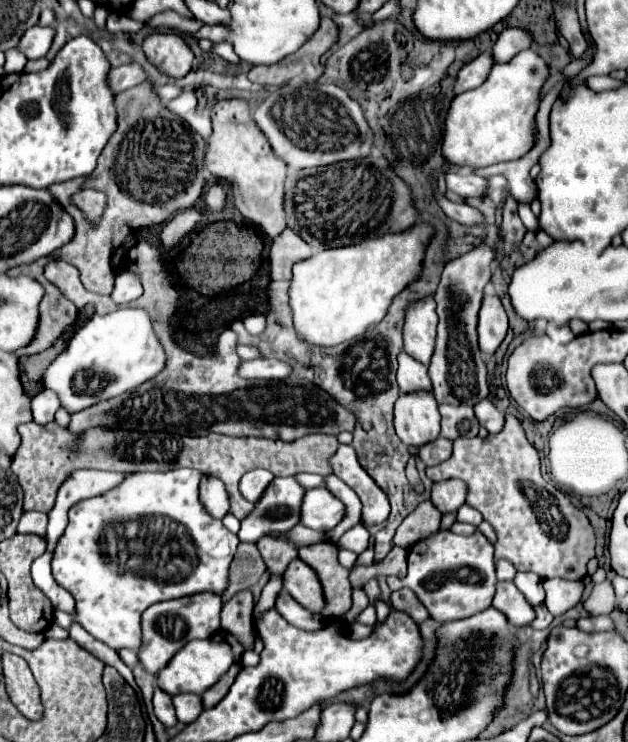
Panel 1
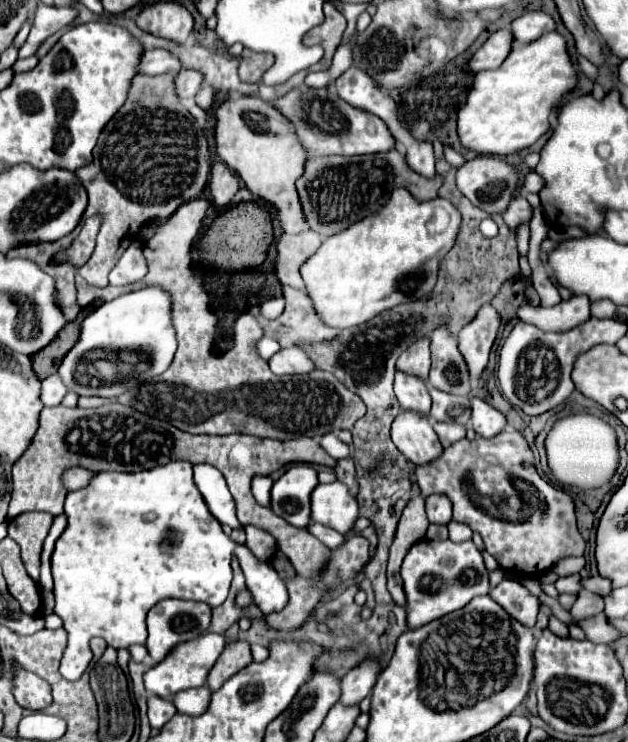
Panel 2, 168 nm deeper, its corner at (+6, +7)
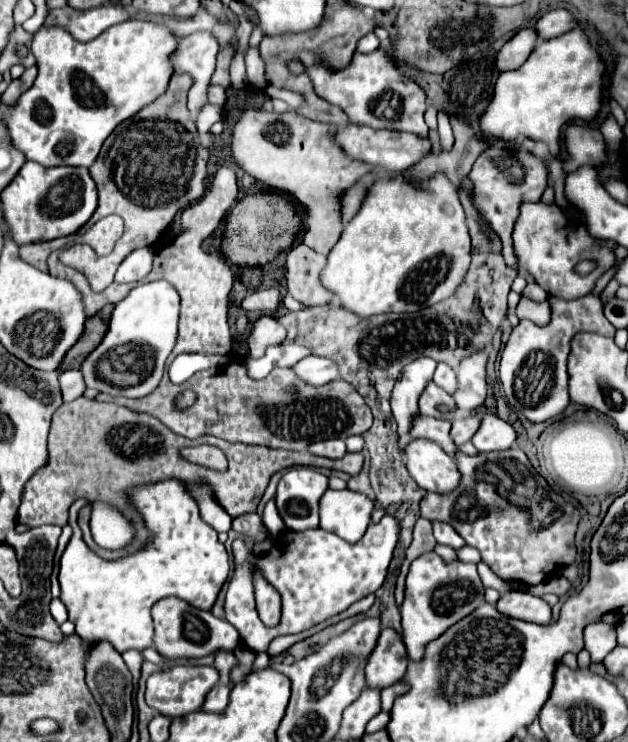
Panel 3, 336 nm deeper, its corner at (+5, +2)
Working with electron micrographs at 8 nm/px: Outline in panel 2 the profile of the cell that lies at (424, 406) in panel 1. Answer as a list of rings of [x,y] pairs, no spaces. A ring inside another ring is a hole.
[[[400,412],[396,416],[396,420],[392,422],[392,442],[406,456],[406,460],[410,460],[414,466],[420,466],[420,464],[440,458],[440,454],[444,450],[436,432],[432,430],[432,422],[418,416],[418,414],[412,414],[412,412]]]

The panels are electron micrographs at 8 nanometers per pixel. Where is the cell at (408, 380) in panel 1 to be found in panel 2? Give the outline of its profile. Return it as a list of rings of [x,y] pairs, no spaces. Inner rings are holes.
[[[396,372],[394,392],[402,410],[410,410],[426,418],[430,416],[430,394],[428,394],[428,386],[422,380]]]

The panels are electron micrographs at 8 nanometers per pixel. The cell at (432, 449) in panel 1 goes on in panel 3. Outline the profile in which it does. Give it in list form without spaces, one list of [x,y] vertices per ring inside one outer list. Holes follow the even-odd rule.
[[[471,415],[465,419],[455,419],[453,427],[451,427],[451,439],[457,447],[461,447],[465,441],[471,441],[471,437],[475,435],[475,431],[479,429],[481,417],[479,415]]]

